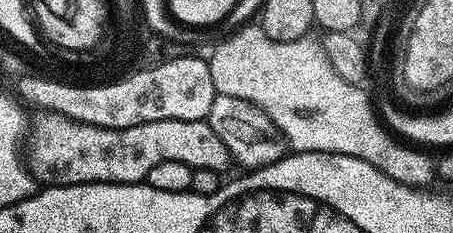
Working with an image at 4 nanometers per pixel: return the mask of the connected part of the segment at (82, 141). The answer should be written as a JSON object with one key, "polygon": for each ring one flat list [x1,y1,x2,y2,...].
{"polygon":[[40,112,36,120,31,123,30,137,26,142,26,165,41,183,51,184,53,186,81,186,87,182,126,182,129,184,140,184,145,181,150,172,150,168,155,168,158,164,162,164,162,160,182,160,182,164,190,164,193,170,198,168,214,168,221,172,227,171,227,166,233,165,230,152,226,148,226,144,222,144,222,139,214,133,214,128,210,128,207,120,199,122,198,120,150,120,146,124,134,124,130,128,122,128,115,130,114,128,106,128,105,126,91,126,85,122,75,122,74,119,68,118,64,114,55,112]]}

